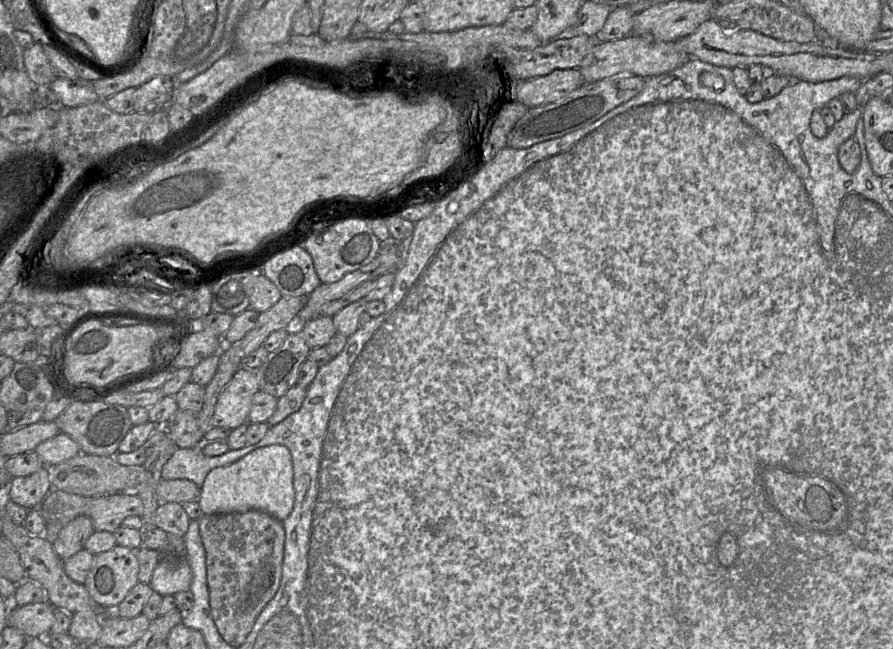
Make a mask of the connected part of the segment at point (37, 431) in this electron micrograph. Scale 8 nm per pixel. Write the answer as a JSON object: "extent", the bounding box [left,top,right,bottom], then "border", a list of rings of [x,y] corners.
{"extent":[1,421,60,457],"border":[[[39,421],[1,434],[2,450],[7,457],[33,452],[43,441],[60,433],[56,421]]]}

